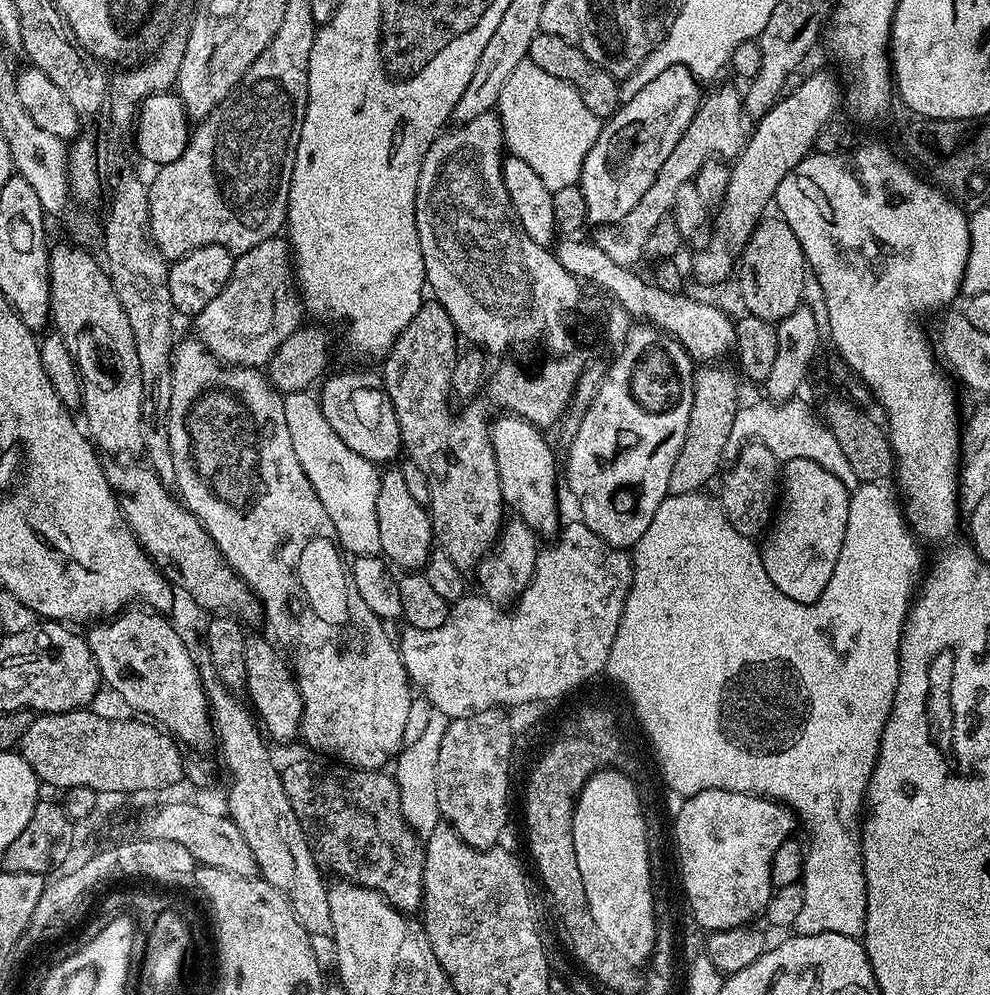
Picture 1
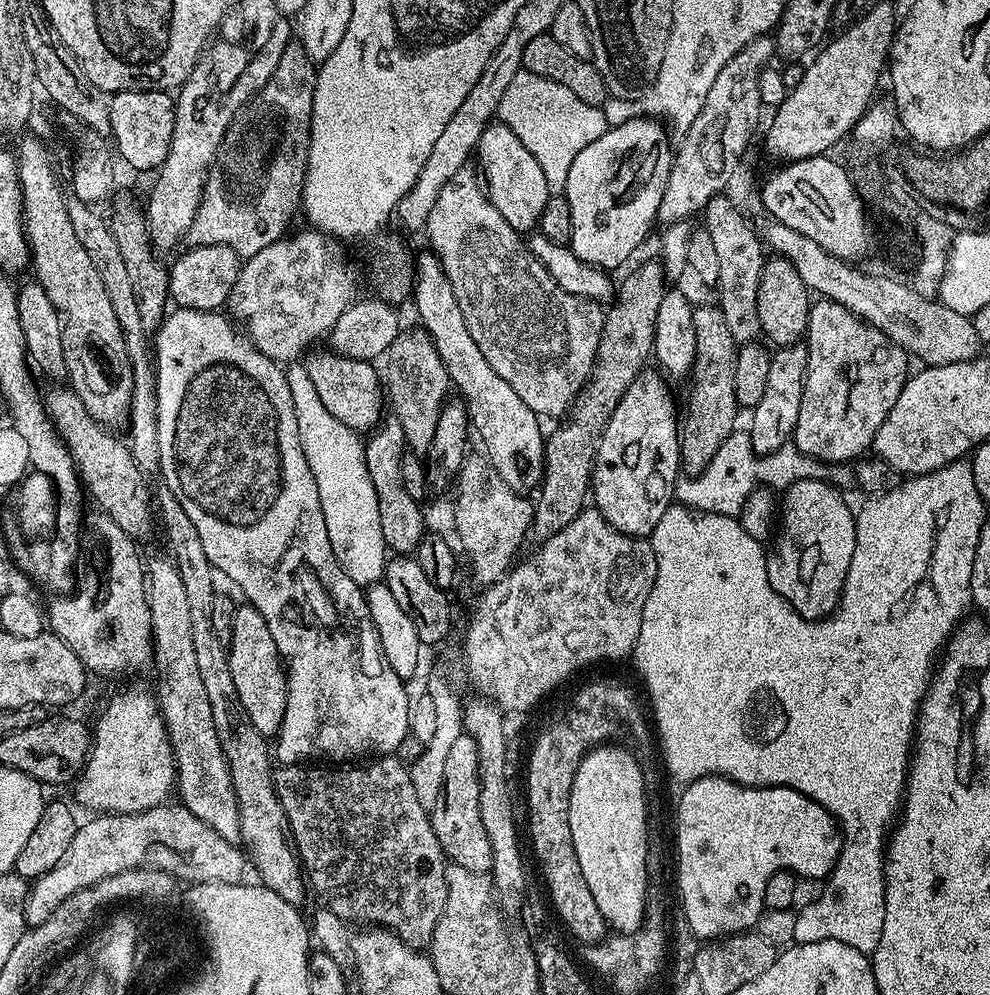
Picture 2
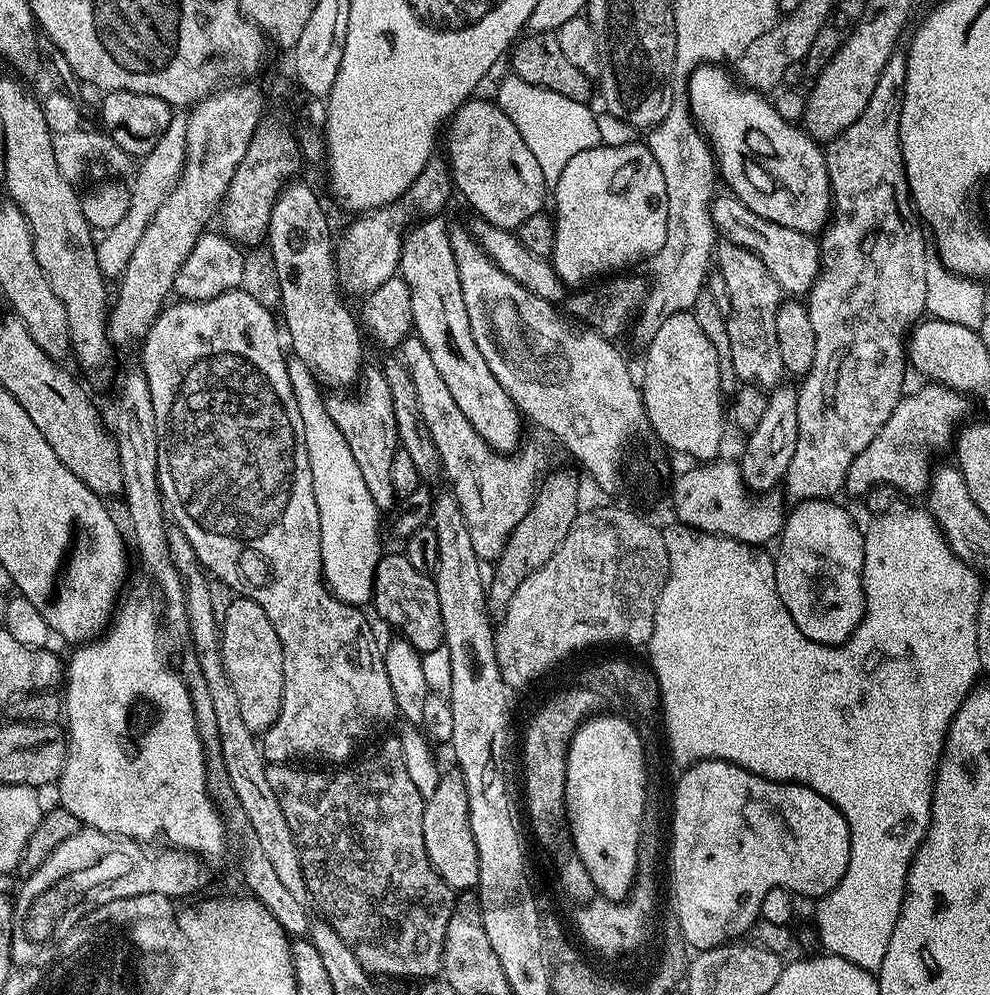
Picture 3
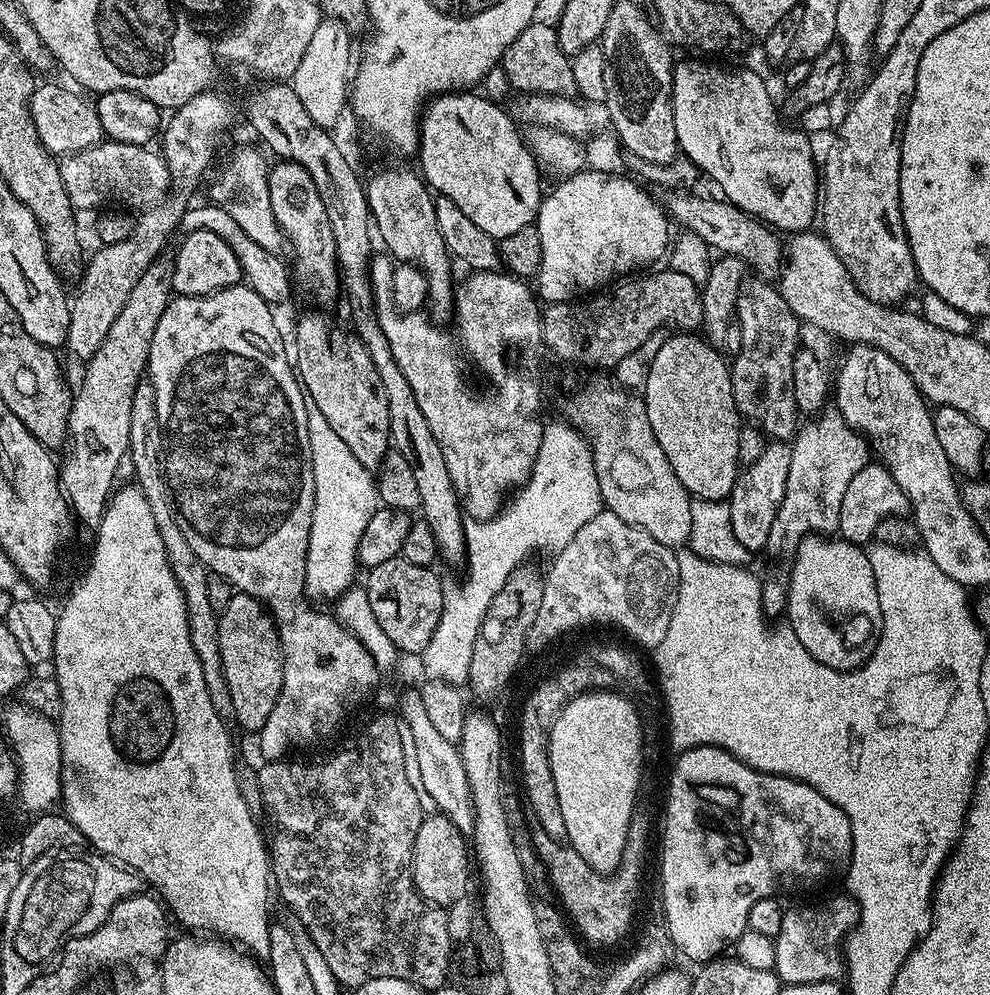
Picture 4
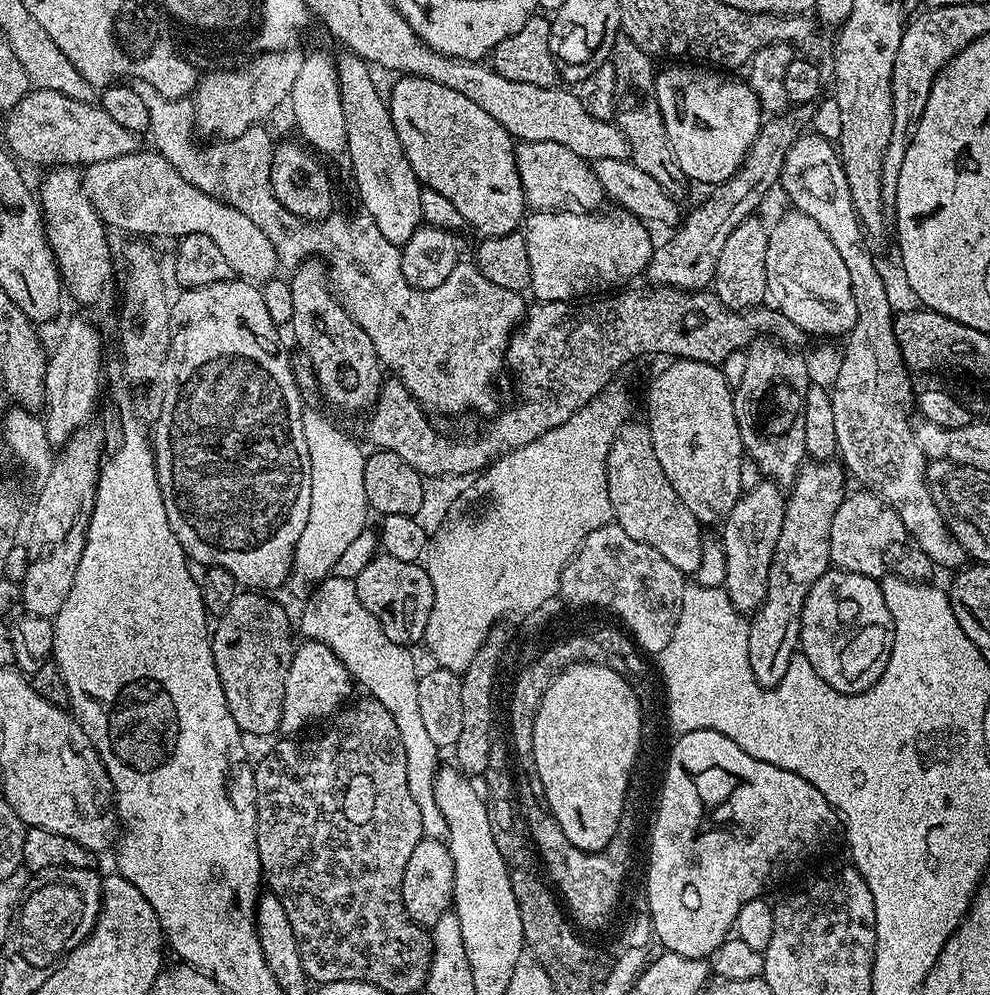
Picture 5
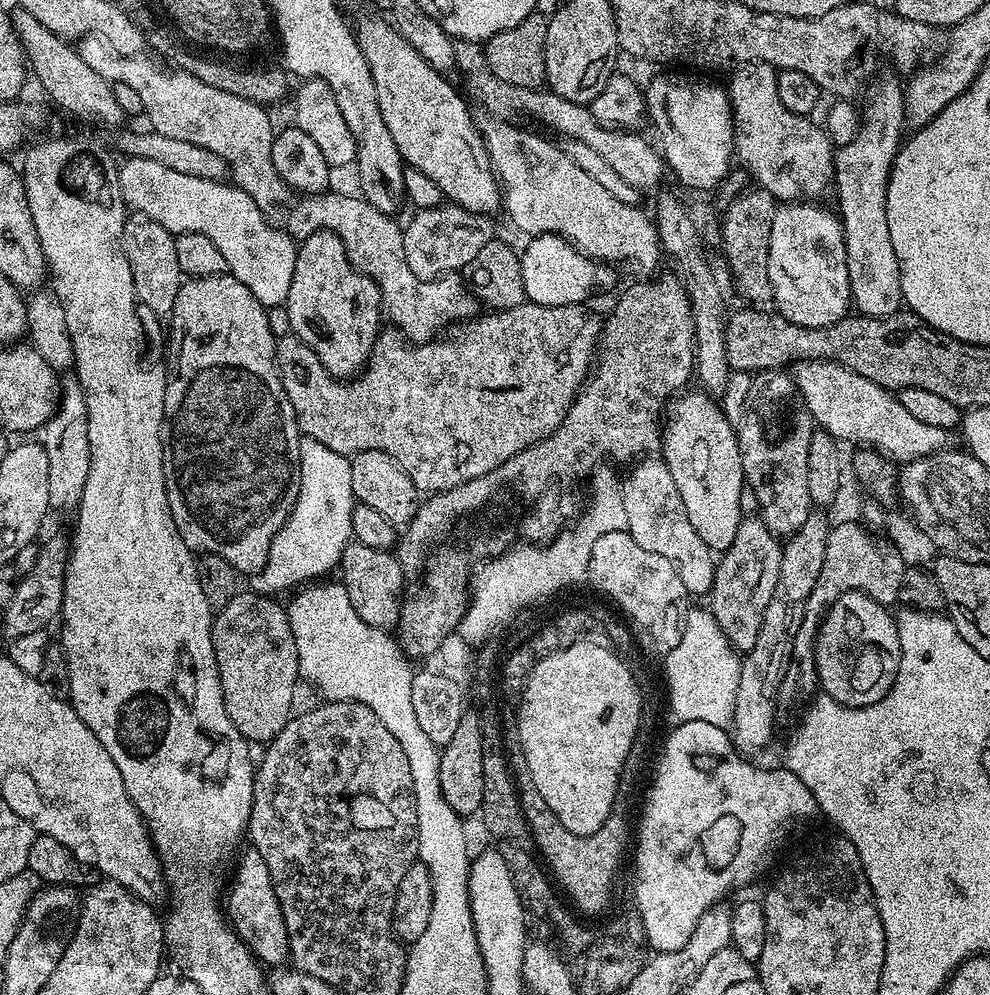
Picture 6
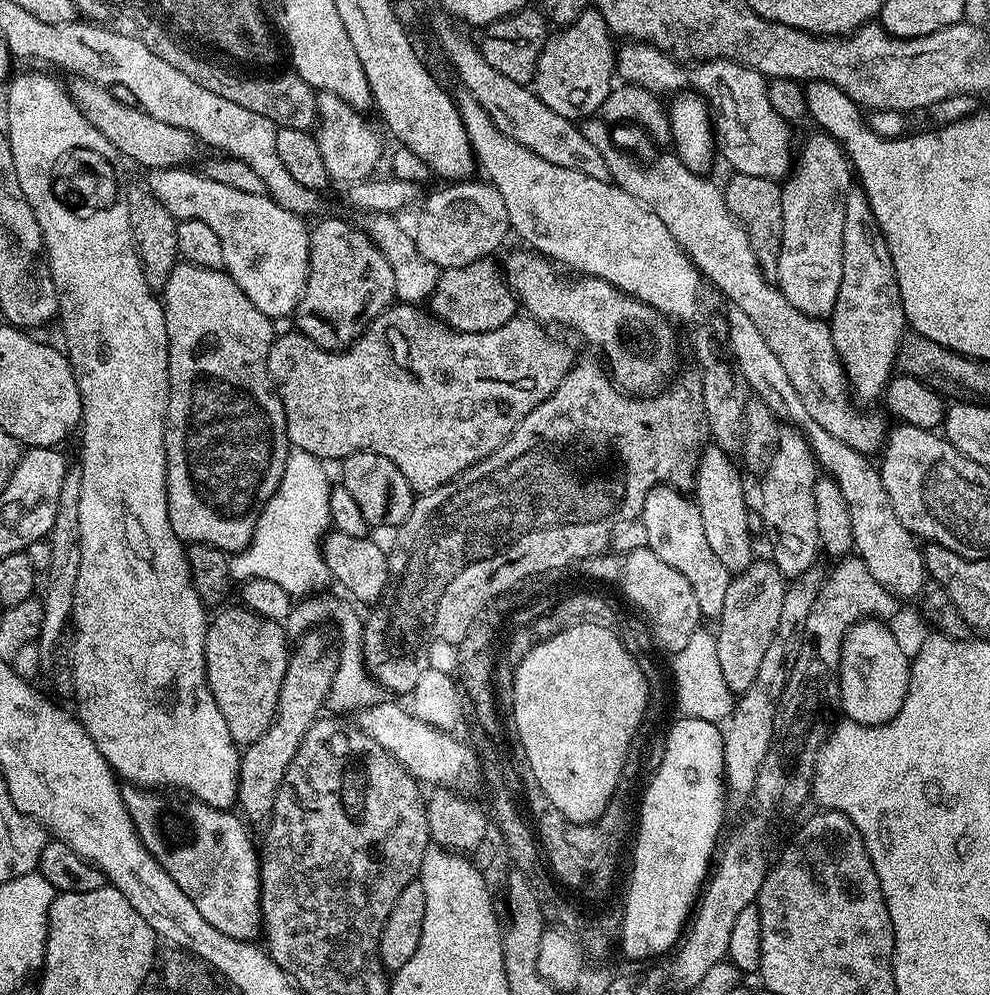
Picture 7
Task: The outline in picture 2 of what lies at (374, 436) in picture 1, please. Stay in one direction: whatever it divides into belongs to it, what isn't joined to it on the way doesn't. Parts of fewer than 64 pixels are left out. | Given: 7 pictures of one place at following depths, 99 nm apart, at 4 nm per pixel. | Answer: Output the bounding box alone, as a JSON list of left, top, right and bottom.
[306,350,386,434]

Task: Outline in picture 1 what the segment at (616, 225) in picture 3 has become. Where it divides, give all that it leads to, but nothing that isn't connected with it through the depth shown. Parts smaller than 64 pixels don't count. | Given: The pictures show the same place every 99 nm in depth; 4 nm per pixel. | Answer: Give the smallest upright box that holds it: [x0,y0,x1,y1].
[579,66,702,225]

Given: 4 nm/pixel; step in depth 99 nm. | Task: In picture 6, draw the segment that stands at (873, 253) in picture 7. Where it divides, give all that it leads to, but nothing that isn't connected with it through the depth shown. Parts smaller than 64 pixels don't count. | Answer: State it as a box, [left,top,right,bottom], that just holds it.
[834,75,906,318]

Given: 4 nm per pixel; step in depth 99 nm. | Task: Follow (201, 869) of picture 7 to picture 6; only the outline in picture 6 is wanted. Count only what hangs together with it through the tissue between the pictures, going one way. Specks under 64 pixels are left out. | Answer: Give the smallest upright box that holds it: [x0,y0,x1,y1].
[226,848,290,965]

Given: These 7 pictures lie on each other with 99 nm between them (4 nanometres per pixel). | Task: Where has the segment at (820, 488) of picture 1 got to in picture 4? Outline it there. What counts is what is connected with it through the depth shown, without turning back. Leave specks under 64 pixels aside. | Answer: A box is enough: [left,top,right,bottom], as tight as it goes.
[786,534,882,672]

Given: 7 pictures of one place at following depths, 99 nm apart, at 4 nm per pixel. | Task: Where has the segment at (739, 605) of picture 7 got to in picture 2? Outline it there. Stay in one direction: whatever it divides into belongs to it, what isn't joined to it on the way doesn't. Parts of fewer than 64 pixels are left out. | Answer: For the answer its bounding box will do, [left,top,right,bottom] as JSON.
[751,342,808,458]

